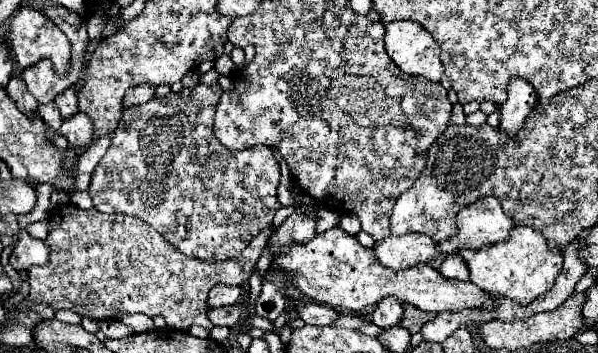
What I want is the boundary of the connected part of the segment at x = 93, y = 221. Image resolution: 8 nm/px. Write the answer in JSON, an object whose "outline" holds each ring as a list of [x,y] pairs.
{"outline":[[[64,205],[52,209],[48,225],[52,229],[44,243],[50,247],[50,259],[44,265],[28,269],[26,281],[30,293],[20,303],[20,309],[46,303],[58,311],[70,309],[80,317],[96,321],[116,319],[122,313],[164,315],[167,328],[178,331],[188,331],[192,325],[212,329],[206,317],[208,291],[218,283],[242,285],[248,281],[276,231],[274,227],[262,229],[238,259],[210,263],[182,255],[152,225],[138,217],[132,219],[120,213],[108,215],[98,209],[84,211],[74,205]]]}

